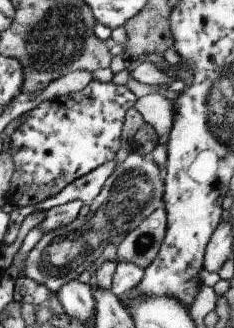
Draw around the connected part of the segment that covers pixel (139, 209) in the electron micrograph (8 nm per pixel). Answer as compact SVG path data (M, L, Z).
M130 152L122 164L115 166L98 196L73 222L43 234L26 256L23 276L45 285L55 294L69 281L78 280L85 270L92 272L95 260L108 243L118 246L159 206L164 195L161 179L161 170L151 158Z

